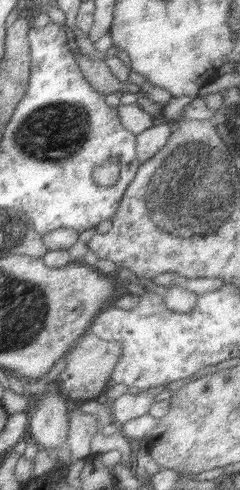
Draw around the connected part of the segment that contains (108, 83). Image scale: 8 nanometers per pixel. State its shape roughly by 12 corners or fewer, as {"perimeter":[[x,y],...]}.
{"perimeter":[[77,56],[93,88],[107,94],[135,92],[101,60]]}

